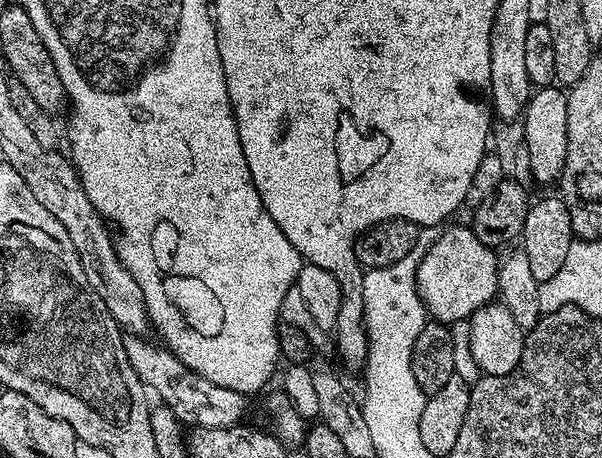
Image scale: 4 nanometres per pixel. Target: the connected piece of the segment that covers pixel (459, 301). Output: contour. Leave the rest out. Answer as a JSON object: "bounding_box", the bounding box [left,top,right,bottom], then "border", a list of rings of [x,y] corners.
{"bounding_box":[416,226,498,325],"border":[[[471,226],[446,230],[421,254],[416,270],[416,288],[425,312],[445,325],[471,318],[477,309],[495,300],[498,267],[497,254],[474,236]]]}

